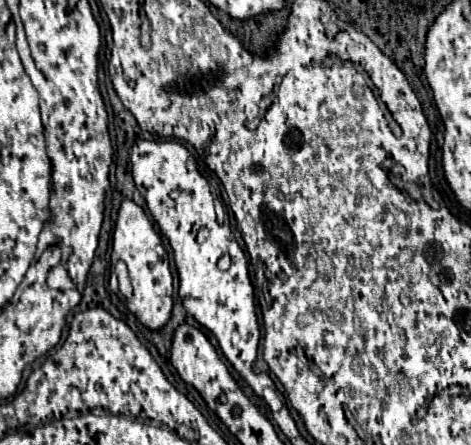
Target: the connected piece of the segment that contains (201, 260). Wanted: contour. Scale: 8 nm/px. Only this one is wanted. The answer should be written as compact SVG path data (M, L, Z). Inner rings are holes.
M138 141L132 147L130 163L136 189L146 199L148 211L160 231L168 237L174 251L180 277L178 293L184 297L186 311L214 333L226 359L254 389L254 393L260 395L264 387L272 387L274 383L266 373L254 371L260 329L254 313L254 289L248 277L248 261L230 227L226 223L218 223L210 185L200 175L196 159L176 141ZM222 255L230 255L232 259L228 271L218 269L218 259Z

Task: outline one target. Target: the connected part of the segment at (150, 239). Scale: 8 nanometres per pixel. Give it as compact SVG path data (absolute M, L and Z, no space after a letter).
M122 199L118 209L118 219L112 235L112 263L122 259L128 265L134 295L128 301L128 309L138 317L148 329L160 329L172 313L172 273L166 249L153 222L146 217L142 207L132 199Z

